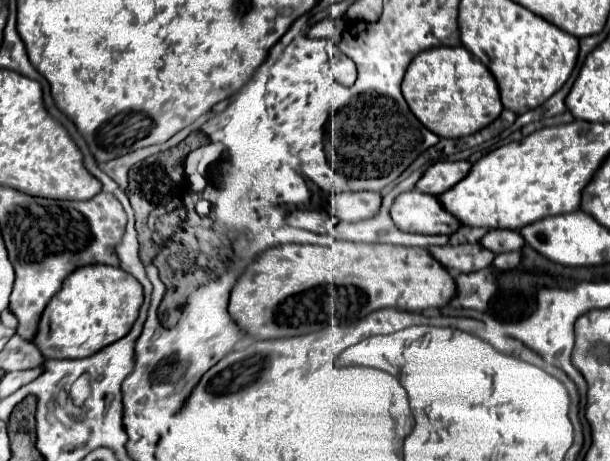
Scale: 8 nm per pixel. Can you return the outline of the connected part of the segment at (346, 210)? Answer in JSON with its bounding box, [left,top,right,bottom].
[328,193,380,221]

